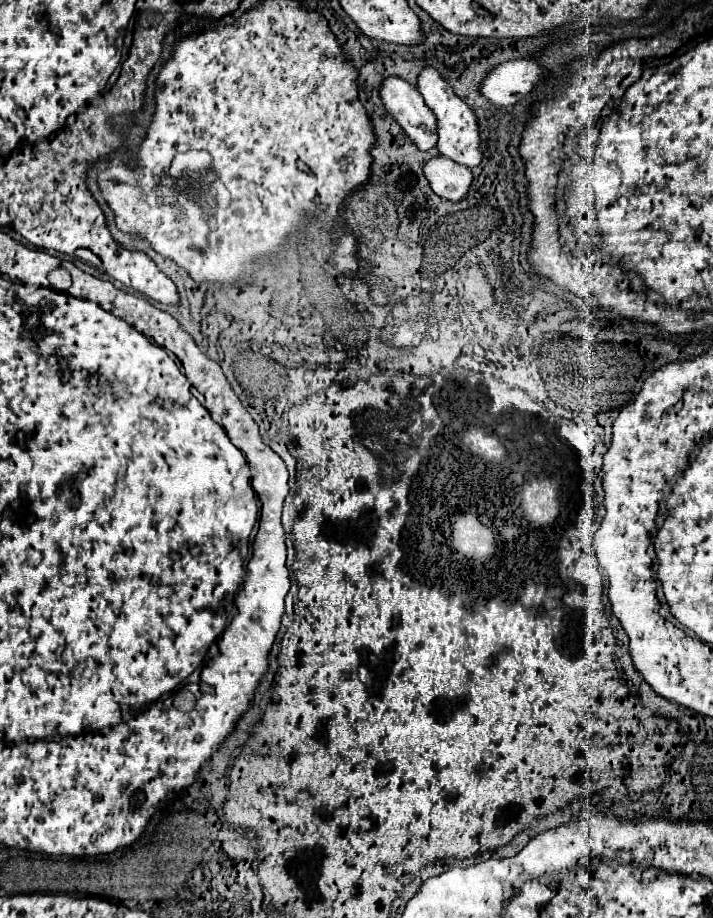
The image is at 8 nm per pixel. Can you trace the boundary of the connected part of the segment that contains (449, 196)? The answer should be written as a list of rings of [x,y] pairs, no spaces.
[[[446,156],[432,158],[430,162],[426,162],[424,174],[430,180],[432,190],[450,202],[464,200],[470,190],[472,180],[474,180],[470,168],[456,164],[454,160],[450,160]]]

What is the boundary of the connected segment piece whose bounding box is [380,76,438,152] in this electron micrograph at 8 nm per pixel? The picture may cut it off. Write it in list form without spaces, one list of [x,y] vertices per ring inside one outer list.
[[[392,76],[382,82],[380,96],[386,110],[396,118],[396,122],[422,152],[436,146],[436,116],[430,112],[430,108],[426,108],[426,102],[416,86]]]

